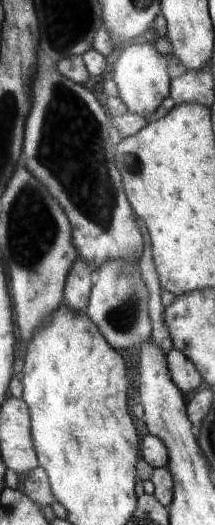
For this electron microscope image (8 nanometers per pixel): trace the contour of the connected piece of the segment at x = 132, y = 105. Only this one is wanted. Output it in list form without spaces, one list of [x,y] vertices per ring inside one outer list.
[[[139,40],[127,48],[122,48],[122,52],[114,62],[111,79],[116,83],[118,96],[126,103],[130,113],[150,117],[157,112],[162,100],[168,96],[168,90],[171,90],[166,68],[168,60],[148,42],[142,44]]]

